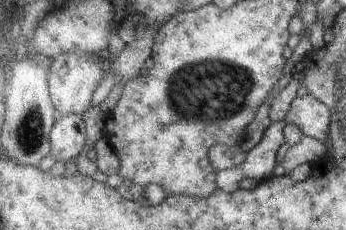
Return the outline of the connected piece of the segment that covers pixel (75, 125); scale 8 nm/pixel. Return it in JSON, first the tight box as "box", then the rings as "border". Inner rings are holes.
{"box":[51,114,87,163],"border":[[[71,114],[57,121],[52,133],[51,161],[69,163],[77,159],[87,145],[87,125],[81,114]]]}

